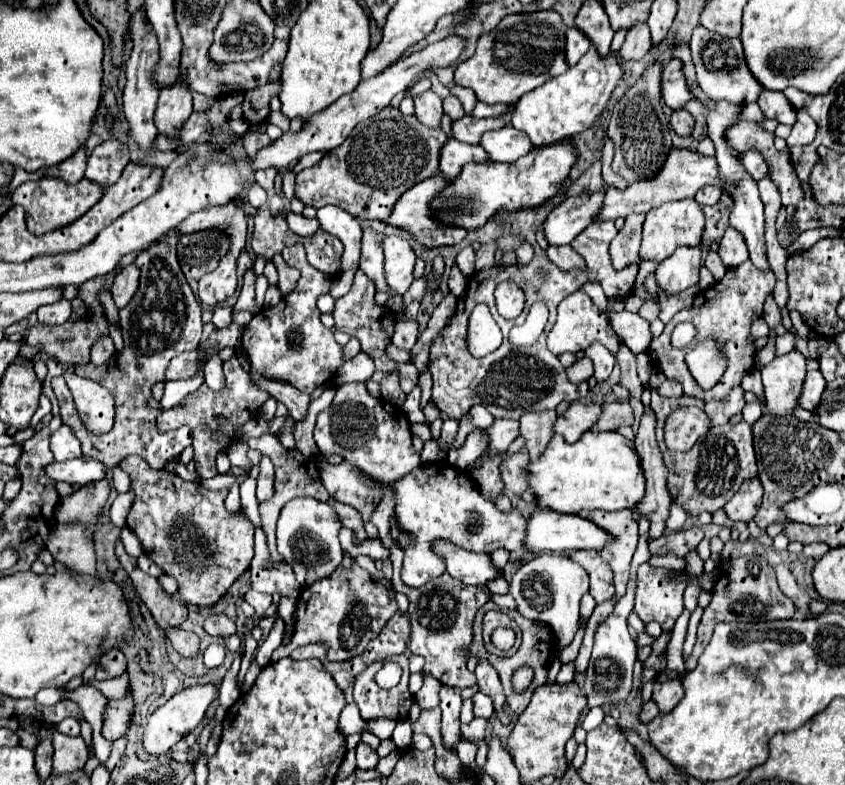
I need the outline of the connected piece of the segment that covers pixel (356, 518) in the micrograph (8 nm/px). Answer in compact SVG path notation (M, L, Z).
M329 498L329 504L331 504L331 506L333 506L337 512L339 512L343 526L345 526L345 528L349 528L349 530L355 534L355 538L357 538L357 544L361 544L361 542L363 542L363 538L367 538L367 532L365 532L365 528L363 528L361 514L359 514L355 508L347 506L347 504L335 502L333 498Z

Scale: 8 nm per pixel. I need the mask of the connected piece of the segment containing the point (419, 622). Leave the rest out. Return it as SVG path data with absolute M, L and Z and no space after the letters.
M387 490L383 502L373 512L370 522L376 526L381 541L386 542L384 546L391 552L389 554L389 560L393 564L393 578L391 578L391 582L393 582L395 592L401 592L401 594L405 594L409 598L411 634L409 634L409 640L407 640L407 650L411 650L413 654L421 654L425 658L423 672L431 674L441 684L445 684L445 686L459 686L459 688L473 686L475 684L475 674L467 670L467 658L461 656L459 650L463 646L471 644L471 626L473 626L475 612L485 602L489 602L489 594L479 590L479 588L469 588L469 586L461 584L459 580L455 580L447 572L441 574L439 578L435 578L433 582L427 582L421 588L405 586L401 582L401 578L399 578L399 572L401 572L401 548L394 543L390 536L390 518L393 516L393 508L395 508L395 496L393 496L391 490Z

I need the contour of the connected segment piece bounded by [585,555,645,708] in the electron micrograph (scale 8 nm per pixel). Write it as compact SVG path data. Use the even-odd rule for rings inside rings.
M633 556L633 567L630 571L630 580L627 584L627 594L617 602L613 614L601 622L595 630L595 640L593 640L593 654L591 654L591 666L585 672L585 692L587 692L587 702L591 706L611 706L619 704L621 700L627 698L627 694L633 688L633 664L637 660L637 646L633 636L629 634L627 628L627 616L633 610L633 598L637 589L637 562L645 562L644 556Z

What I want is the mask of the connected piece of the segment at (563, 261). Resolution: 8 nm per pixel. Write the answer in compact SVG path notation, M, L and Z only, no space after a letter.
M547 246L545 250L547 258L551 262L555 262L557 266L561 266L563 270L573 270L573 268L581 268L585 266L585 260L581 260L581 256L571 248L571 246Z

